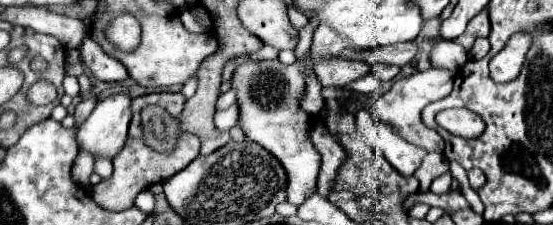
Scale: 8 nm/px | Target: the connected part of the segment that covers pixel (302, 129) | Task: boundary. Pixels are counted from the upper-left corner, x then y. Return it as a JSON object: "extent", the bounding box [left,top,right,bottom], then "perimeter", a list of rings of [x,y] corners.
{"extent":[232,23,348,205],"perimeter":[[[320,23],[314,31],[314,41],[310,47],[308,61],[296,61],[292,65],[284,65],[278,59],[272,61],[248,61],[242,63],[232,73],[232,89],[236,91],[236,103],[240,107],[240,127],[250,141],[256,141],[264,149],[268,149],[286,169],[288,173],[288,201],[300,205],[310,191],[316,189],[316,177],[320,171],[322,157],[314,151],[310,143],[310,115],[300,107],[300,101],[306,91],[308,69],[314,67],[318,59],[338,57],[348,43],[334,33],[330,27]]]}

